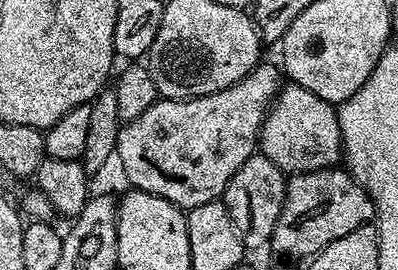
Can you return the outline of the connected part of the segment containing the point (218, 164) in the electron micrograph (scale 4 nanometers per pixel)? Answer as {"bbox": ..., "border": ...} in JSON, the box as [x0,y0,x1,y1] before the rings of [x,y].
{"bbox":[115,61,281,209],"border":[[[264,61],[253,66],[243,79],[218,93],[198,95],[191,99],[157,98],[156,103],[138,118],[127,120],[121,126],[116,134],[115,158],[120,158],[125,177],[137,191],[161,195],[181,209],[215,203],[223,196],[230,177],[234,177],[234,173],[238,173],[242,164],[257,150],[261,122],[268,114],[270,100],[281,83],[281,68]]]}

